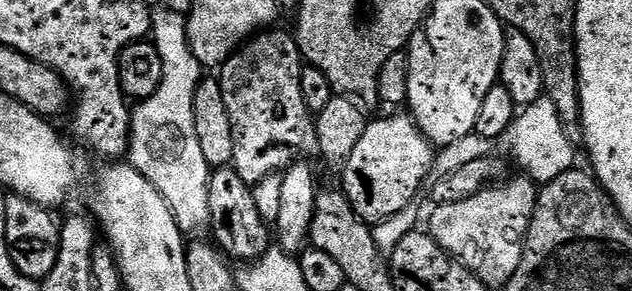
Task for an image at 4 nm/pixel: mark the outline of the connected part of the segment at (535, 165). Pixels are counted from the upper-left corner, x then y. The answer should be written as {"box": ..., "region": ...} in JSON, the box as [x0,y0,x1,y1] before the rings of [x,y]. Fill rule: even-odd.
{"box":[497,97,575,185],"region":[[[550,97],[533,101],[533,105],[522,108],[515,119],[505,129],[505,133],[497,140],[498,154],[524,167],[526,174],[536,184],[546,185],[553,177],[561,177],[561,173],[572,170],[575,163],[575,147],[571,144],[568,128],[563,126],[557,105],[553,105]]]}

